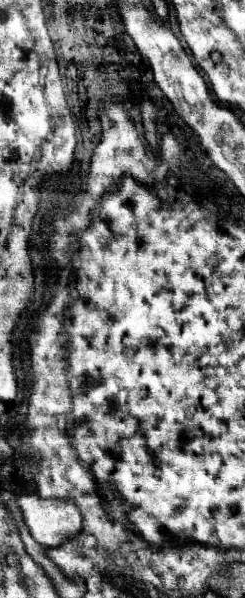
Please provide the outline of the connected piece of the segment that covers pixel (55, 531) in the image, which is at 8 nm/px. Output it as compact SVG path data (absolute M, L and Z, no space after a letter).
M34 493L20 497L20 507L38 543L56 547L82 531L82 513L70 499L40 499Z

